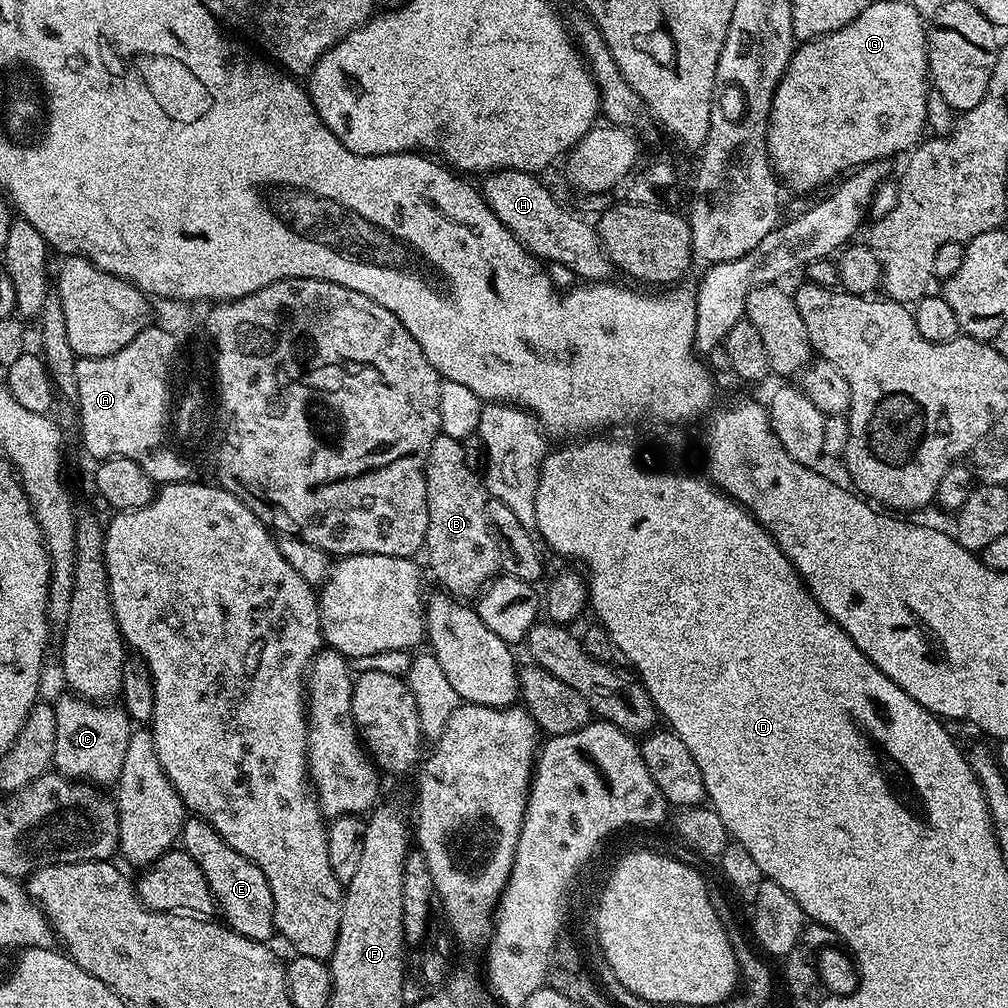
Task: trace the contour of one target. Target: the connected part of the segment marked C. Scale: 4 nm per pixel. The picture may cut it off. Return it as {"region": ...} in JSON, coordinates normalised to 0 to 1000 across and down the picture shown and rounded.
{"region":[[[66,688],[60,695],[55,695],[54,701],[56,704],[56,746],[52,750],[52,756],[55,765],[59,766],[61,770],[72,775],[72,776],[86,776],[92,780],[104,780],[103,778],[108,778],[108,780],[114,779],[119,773],[121,768],[121,755],[125,753],[125,740],[129,736],[133,725],[133,719],[131,713],[126,710],[123,706],[122,701],[114,700],[115,702],[110,702],[112,699],[107,696],[92,696],[90,694],[81,694],[78,690],[74,688]]]}

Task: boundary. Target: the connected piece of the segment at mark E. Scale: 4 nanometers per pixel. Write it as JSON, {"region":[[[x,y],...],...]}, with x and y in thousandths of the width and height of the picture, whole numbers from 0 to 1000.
{"region":[[[188,809],[179,823],[178,836],[182,844],[196,855],[200,867],[204,867],[204,875],[210,884],[210,891],[215,902],[222,904],[221,912],[225,920],[231,921],[245,933],[259,935],[269,934],[274,925],[272,915],[272,891],[268,887],[268,875],[248,851],[236,847],[232,839],[228,839],[208,819],[208,815],[200,810]]]}

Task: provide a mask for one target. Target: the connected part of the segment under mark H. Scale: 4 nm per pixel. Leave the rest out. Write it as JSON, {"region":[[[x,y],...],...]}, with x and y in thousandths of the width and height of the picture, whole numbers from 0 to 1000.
{"region":[[[498,167],[479,176],[478,193],[489,212],[508,229],[515,242],[520,243],[537,259],[553,258],[560,266],[579,280],[599,280],[608,273],[607,259],[595,243],[595,232],[575,214],[559,206],[548,190],[529,172]]]}

